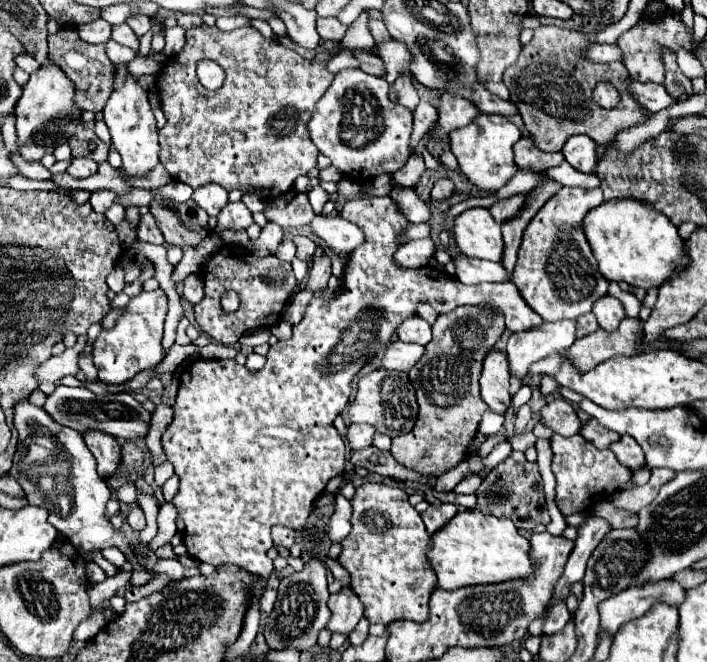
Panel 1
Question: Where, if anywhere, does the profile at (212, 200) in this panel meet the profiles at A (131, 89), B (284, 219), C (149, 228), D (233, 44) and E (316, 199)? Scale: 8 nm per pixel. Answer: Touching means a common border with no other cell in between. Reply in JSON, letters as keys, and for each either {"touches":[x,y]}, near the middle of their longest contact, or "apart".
{"A":"apart","B":"apart","C":"apart","D":{"touches":[214,183]},"E":"apart"}

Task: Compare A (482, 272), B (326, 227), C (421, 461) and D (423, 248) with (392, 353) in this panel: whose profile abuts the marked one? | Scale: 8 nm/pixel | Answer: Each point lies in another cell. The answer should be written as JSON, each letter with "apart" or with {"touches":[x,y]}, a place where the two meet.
{"A":"apart","B":"apart","C":{"touches":[418,360]},"D":"apart"}

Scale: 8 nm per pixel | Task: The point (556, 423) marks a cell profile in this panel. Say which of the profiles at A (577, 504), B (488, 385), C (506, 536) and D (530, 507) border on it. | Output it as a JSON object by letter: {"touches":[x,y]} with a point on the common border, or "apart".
{"A":{"touches":[565,436]},"B":"apart","C":"apart","D":"apart"}

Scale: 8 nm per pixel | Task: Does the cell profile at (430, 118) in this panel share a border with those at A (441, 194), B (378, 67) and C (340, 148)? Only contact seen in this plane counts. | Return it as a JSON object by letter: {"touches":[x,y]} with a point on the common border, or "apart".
{"A":"apart","B":"apart","C":{"touches":[411,132]}}

